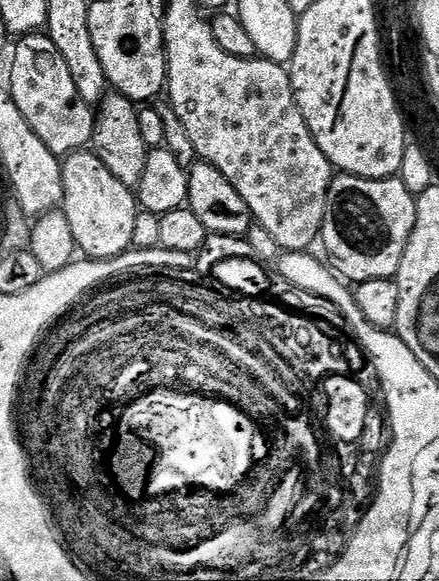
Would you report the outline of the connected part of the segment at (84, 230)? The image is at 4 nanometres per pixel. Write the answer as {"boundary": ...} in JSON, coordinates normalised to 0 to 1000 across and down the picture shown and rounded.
{"boundary":[[[187,258],[146,270],[139,284],[148,343],[144,363],[162,382],[178,429],[205,448],[251,448],[303,427],[308,375],[317,363],[312,339],[221,269],[219,260]]]}

